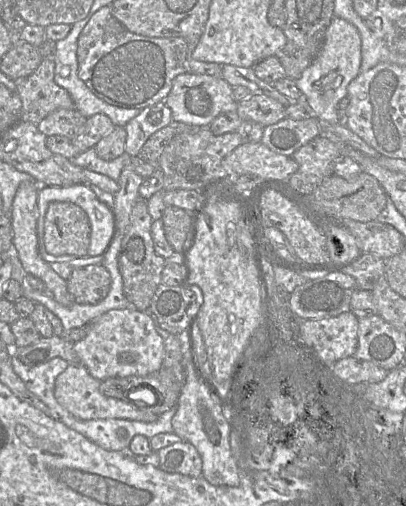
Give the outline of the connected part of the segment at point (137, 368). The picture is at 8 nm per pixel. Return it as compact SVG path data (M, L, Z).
M133 307L113 309L92 321L87 335L74 343L79 362L100 381L114 377L146 376L158 371L165 357L165 342L149 312Z

